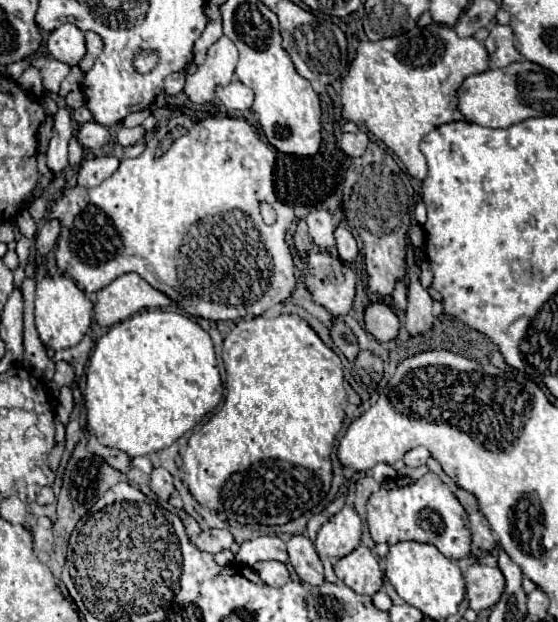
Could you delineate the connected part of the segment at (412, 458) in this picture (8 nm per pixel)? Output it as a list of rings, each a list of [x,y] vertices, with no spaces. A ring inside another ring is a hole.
[[[419,446],[419,448],[413,448],[413,450],[409,450],[409,452],[405,454],[403,462],[405,462],[409,468],[415,468],[415,466],[421,466],[421,464],[425,464],[429,456],[431,456],[431,454],[429,454],[429,450],[427,450],[427,448],[423,448],[423,446]]]

